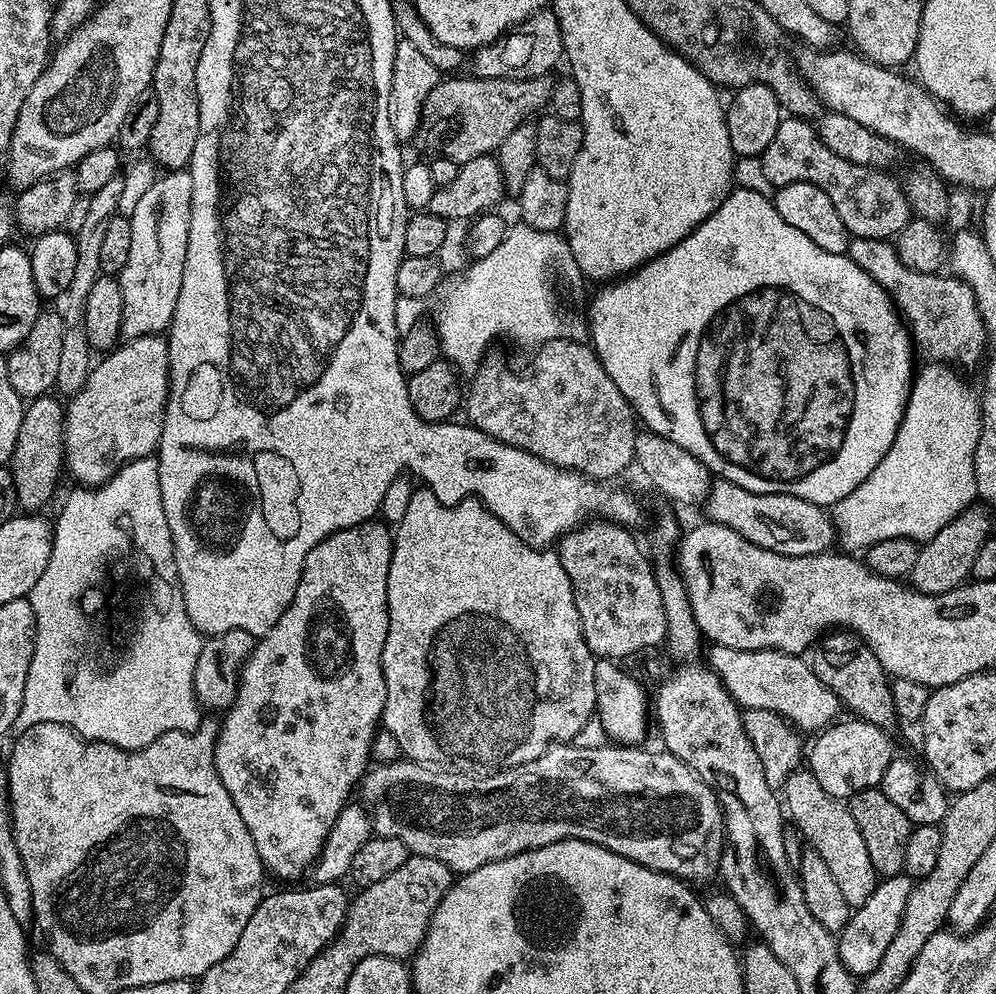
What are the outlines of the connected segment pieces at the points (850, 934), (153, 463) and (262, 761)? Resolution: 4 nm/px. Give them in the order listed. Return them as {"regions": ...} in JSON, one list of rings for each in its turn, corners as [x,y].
{"regions":[[[[907,874],[883,877],[877,883],[874,894],[870,898],[866,898],[866,902],[853,911],[852,917],[846,922],[844,929],[839,932],[836,941],[838,958],[842,958],[842,966],[846,966],[846,970],[854,978],[863,978],[870,975],[878,966],[878,962],[882,962],[882,954],[886,954],[886,946],[890,946],[890,942],[894,942],[894,934],[898,934],[898,926],[902,922],[902,916],[906,910],[906,900],[910,898],[913,885],[913,877]]],[[[155,455],[143,456],[123,464],[104,484],[73,487],[73,492],[65,498],[64,505],[60,508],[60,517],[54,520],[55,532],[49,564],[30,593],[36,619],[36,641],[30,670],[26,674],[26,694],[22,694],[22,710],[18,710],[16,719],[17,729],[23,730],[38,722],[58,722],[72,728],[85,740],[99,740],[101,744],[113,744],[125,748],[127,752],[134,752],[167,732],[193,732],[200,727],[202,709],[196,702],[194,666],[198,666],[198,656],[202,654],[205,637],[186,614],[186,602],[176,573],[170,522],[166,522],[166,510],[160,501],[159,465],[160,461]]],[[[369,522],[359,524],[353,528],[343,528],[340,532],[331,532],[322,542],[318,542],[318,546],[314,546],[314,550],[310,550],[310,554],[306,554],[306,562],[302,570],[302,578],[298,582],[298,590],[294,590],[294,598],[290,602],[290,606],[286,606],[286,610],[282,614],[282,618],[278,618],[278,622],[267,632],[266,635],[259,637],[256,642],[256,649],[250,654],[250,658],[241,668],[239,674],[240,685],[236,691],[236,697],[232,703],[232,707],[223,713],[224,720],[220,724],[220,733],[216,736],[216,749],[214,750],[214,762],[218,770],[218,778],[222,778],[222,786],[226,786],[226,790],[230,794],[230,798],[234,798],[234,806],[238,806],[238,814],[242,814],[242,822],[246,822],[246,830],[250,830],[250,838],[254,838],[254,846],[258,846],[258,858],[264,863],[265,869],[269,873],[272,872],[280,880],[292,880],[295,876],[300,876],[309,871],[311,865],[316,863],[320,857],[322,846],[326,842],[326,838],[330,834],[330,830],[334,826],[334,822],[338,818],[338,814],[349,803],[350,797],[353,795],[354,789],[364,779],[364,773],[370,767],[370,757],[372,755],[372,740],[375,738],[378,725],[381,723],[384,715],[384,707],[386,706],[386,678],[382,674],[382,646],[386,646],[386,634],[388,633],[388,599],[386,598],[386,582],[390,574],[390,558],[392,557],[392,542],[394,536],[390,531],[389,525],[384,522]]]]}

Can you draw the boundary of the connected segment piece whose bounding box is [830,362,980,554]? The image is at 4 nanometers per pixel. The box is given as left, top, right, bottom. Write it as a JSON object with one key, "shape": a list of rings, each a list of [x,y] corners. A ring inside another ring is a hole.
{"shape":[[[928,362],[923,366],[925,368],[921,372],[919,369],[915,373],[908,406],[898,426],[898,434],[890,450],[886,450],[886,458],[870,470],[870,478],[866,478],[862,486],[850,490],[846,498],[831,505],[830,515],[836,525],[839,547],[849,553],[867,550],[886,538],[908,536],[917,542],[928,540],[938,534],[942,526],[958,518],[958,514],[973,507],[977,499],[974,478],[974,450],[978,450],[980,437],[980,401],[977,393],[972,393],[971,386],[959,376],[961,373],[955,367],[944,362]]]}

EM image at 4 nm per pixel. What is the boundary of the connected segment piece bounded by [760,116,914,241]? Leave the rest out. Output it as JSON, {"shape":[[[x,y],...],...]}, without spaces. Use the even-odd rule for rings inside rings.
{"shape":[[[798,116],[781,119],[778,130],[770,141],[770,146],[766,146],[766,150],[761,154],[760,161],[762,171],[770,178],[770,182],[774,182],[776,189],[790,182],[810,182],[818,186],[818,190],[822,190],[830,198],[830,202],[834,202],[834,210],[838,210],[838,215],[848,228],[849,237],[891,241],[902,230],[902,226],[906,226],[906,222],[913,219],[912,207],[908,205],[903,183],[899,179],[895,180],[889,175],[889,171],[851,164],[846,158],[834,154],[834,150],[830,150],[830,146],[822,142],[811,119]]]}

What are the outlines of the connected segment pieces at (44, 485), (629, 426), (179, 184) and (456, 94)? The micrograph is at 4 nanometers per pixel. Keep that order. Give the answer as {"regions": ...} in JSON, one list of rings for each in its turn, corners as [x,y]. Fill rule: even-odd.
{"regions":[[[[55,395],[39,396],[31,401],[24,409],[22,426],[18,429],[18,442],[14,442],[14,454],[10,461],[12,477],[14,478],[14,490],[16,491],[16,503],[25,513],[36,514],[52,500],[56,487],[60,484],[60,471],[66,468],[64,459],[64,413],[66,411],[63,403],[55,400]]],[[[561,338],[539,347],[532,360],[532,368],[515,372],[504,360],[485,359],[476,369],[472,389],[466,392],[467,419],[472,427],[490,434],[515,448],[526,450],[547,464],[581,472],[591,480],[612,482],[619,472],[633,467],[636,450],[638,420],[627,398],[614,386],[614,378],[606,374],[602,362],[587,343]]],[[[165,171],[157,175],[130,217],[130,258],[118,274],[122,290],[122,333],[127,339],[163,333],[172,323],[178,290],[182,290],[182,270],[186,270],[193,190],[191,171]]],[[[551,75],[534,78],[444,78],[430,90],[414,137],[433,157],[445,156],[458,165],[479,156],[491,156],[518,126],[529,123],[549,107]],[[544,108],[544,109],[543,109]],[[536,112],[536,113],[535,113]],[[533,115],[533,116],[532,116]]]]}

